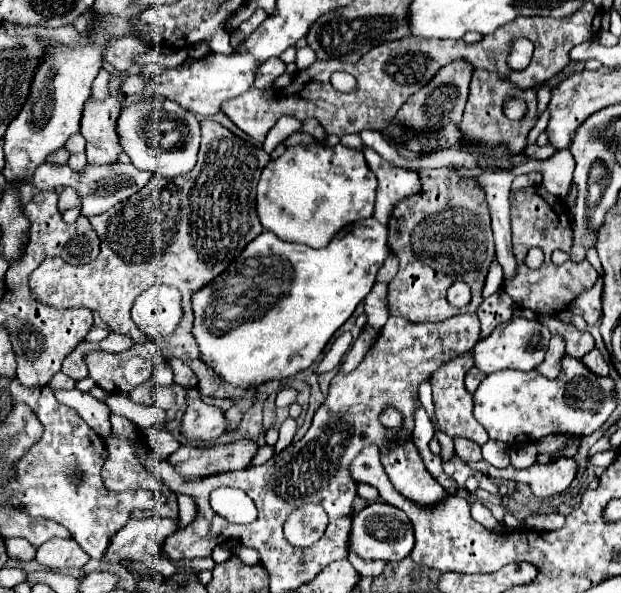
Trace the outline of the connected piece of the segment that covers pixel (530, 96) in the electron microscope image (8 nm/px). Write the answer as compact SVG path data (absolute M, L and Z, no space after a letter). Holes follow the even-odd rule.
M475 70L475 76L470 82L468 100L463 112L463 122L461 122L461 132L463 132L463 138L465 138L465 146L471 146L471 144L481 144L481 146L507 144L513 154L521 152L527 146L527 134L535 126L537 118L539 118L537 92L533 88L521 89L501 78L495 72ZM509 98L519 98L527 102L527 116L523 120L513 122L501 112L501 106Z

